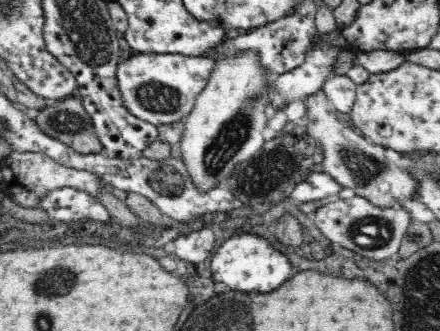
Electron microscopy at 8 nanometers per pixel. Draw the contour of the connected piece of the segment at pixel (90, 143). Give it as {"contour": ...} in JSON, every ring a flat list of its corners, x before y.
{"contour":[[77,95,38,110,34,121,47,136,81,154,97,154,102,150,91,117]]}

